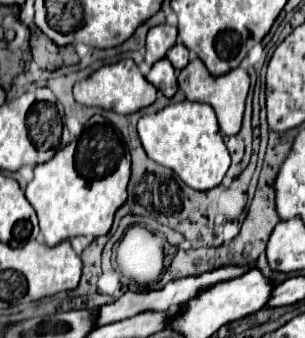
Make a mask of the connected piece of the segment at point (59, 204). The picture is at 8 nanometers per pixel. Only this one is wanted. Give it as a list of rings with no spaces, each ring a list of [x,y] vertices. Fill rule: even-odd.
[[[94,115],[78,139],[60,149],[48,163],[34,167],[34,179],[26,187],[26,199],[38,215],[46,245],[54,247],[76,235],[106,235],[114,213],[128,197],[128,179],[130,153],[120,131],[102,115]]]

